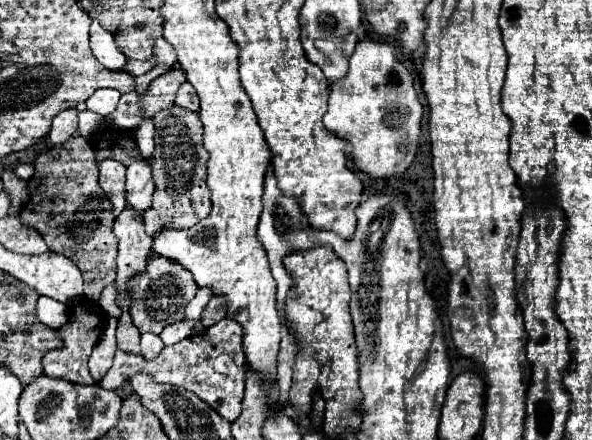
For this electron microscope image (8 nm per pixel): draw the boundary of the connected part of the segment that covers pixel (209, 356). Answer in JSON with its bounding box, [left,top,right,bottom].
[105,319,245,423]

